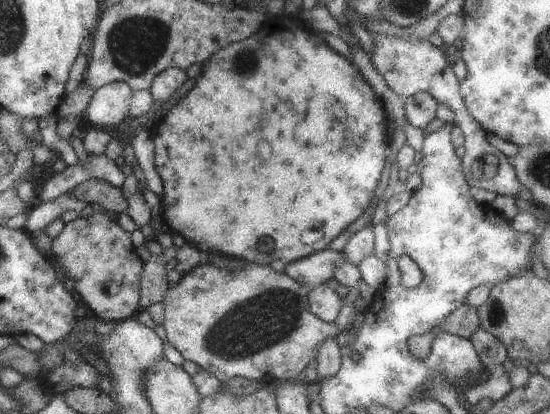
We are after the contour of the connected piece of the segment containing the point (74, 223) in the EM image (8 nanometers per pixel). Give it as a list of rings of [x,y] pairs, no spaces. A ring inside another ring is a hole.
[[[95,209],[92,216],[76,217],[63,224],[61,232],[51,238],[50,252],[60,268],[61,277],[72,286],[80,300],[100,321],[114,322],[130,318],[139,309],[139,280],[143,261],[124,231],[106,212]]]

